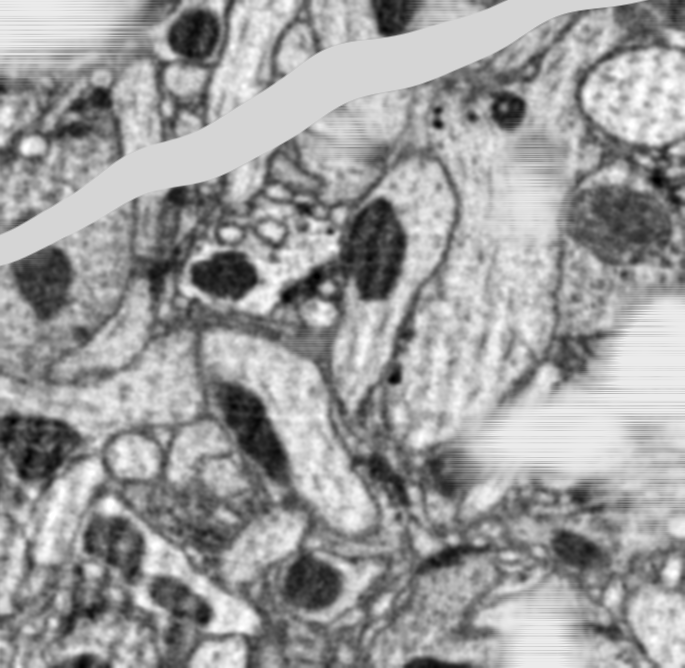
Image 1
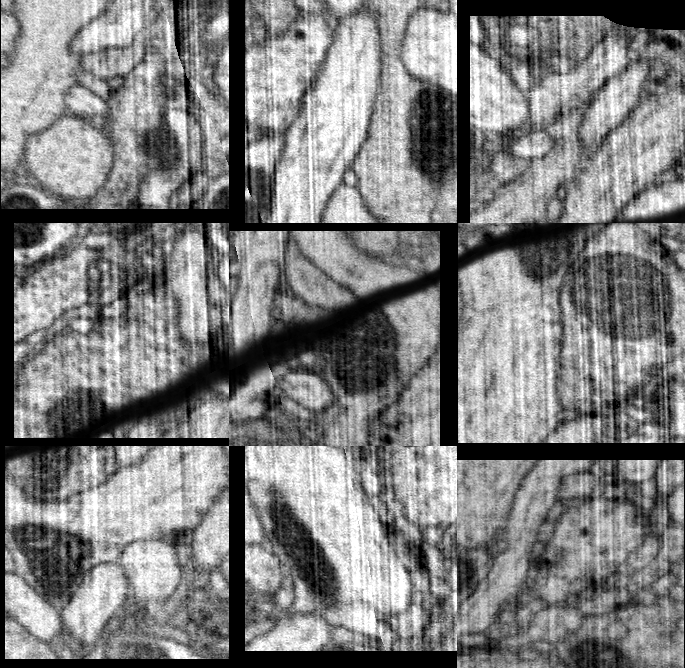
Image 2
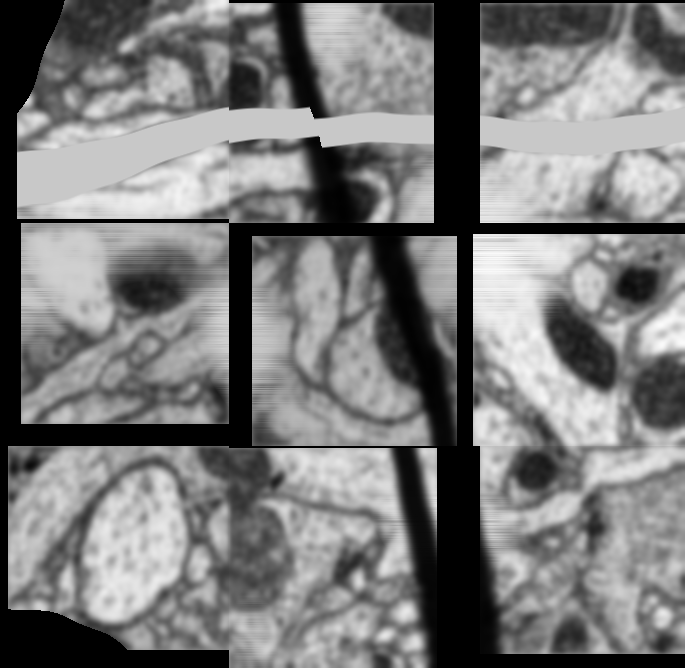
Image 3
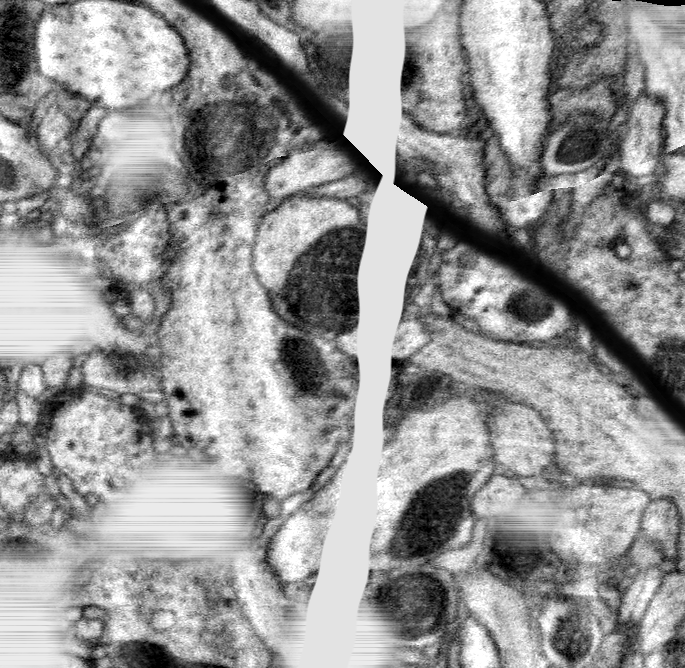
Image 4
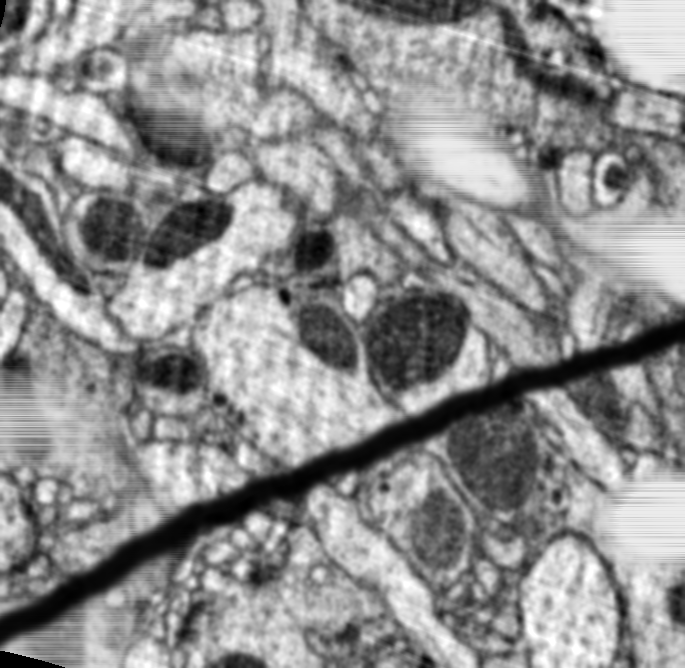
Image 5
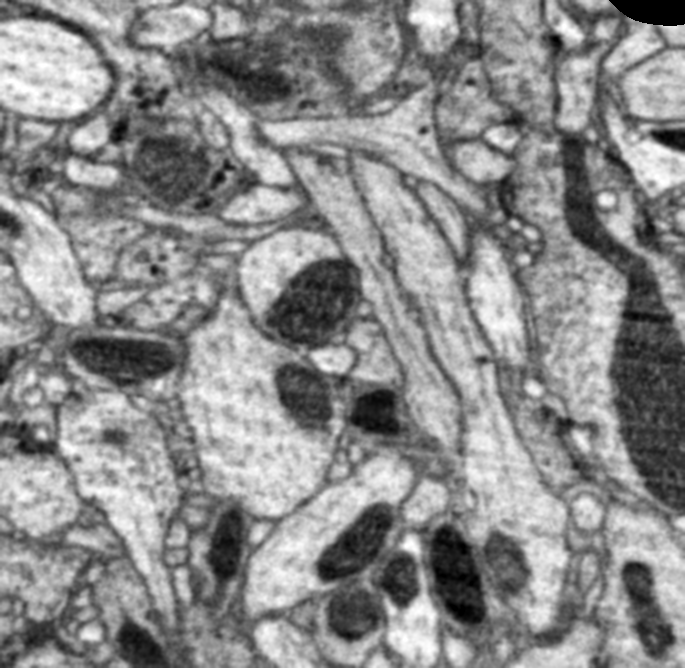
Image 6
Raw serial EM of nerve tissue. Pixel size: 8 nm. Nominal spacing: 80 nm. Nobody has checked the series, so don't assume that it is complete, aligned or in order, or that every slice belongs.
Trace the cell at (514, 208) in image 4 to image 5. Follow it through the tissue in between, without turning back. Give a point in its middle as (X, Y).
(573, 178)

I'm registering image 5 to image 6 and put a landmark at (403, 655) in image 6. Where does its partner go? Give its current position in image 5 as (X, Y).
(77, 171)

